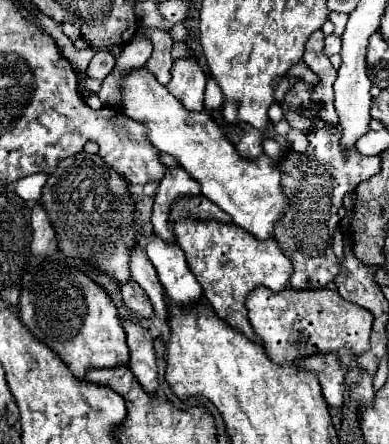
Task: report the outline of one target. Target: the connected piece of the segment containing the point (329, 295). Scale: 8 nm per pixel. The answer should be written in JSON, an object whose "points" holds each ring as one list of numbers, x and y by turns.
{"points":[[255,288,247,298,247,312,257,338,261,340,271,362,281,366,295,366,303,358,315,354,339,352,343,348,351,350,355,356,369,350,369,334,373,316,339,296,339,292,329,288,319,290,289,290,271,294,267,288]]}

